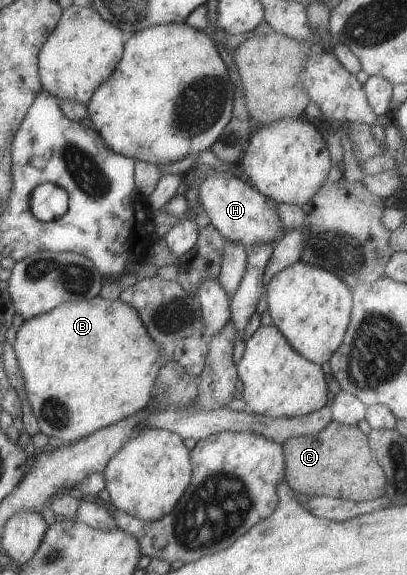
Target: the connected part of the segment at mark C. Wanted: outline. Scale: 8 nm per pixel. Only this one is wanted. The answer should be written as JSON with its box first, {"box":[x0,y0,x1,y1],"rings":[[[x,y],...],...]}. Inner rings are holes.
{"box":[282,420,385,502],"rings":[[[332,420],[321,430],[309,436],[296,436],[282,444],[285,459],[284,480],[299,497],[329,496],[351,502],[370,501],[384,496],[385,475],[368,445],[368,438],[358,426],[347,426]]]}

